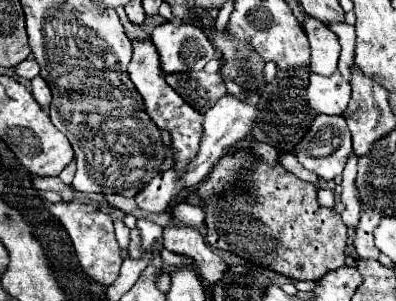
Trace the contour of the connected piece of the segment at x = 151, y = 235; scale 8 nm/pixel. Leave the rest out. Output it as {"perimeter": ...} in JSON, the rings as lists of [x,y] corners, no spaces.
{"perimeter":[[[138,219],[138,229],[142,233],[142,251],[148,249],[156,239],[162,237],[162,227],[148,219]]]}

